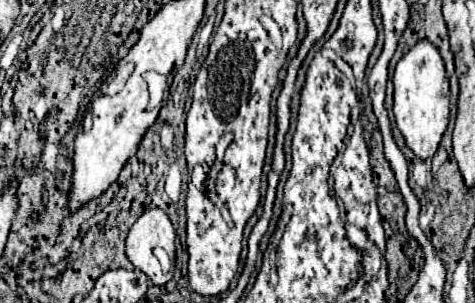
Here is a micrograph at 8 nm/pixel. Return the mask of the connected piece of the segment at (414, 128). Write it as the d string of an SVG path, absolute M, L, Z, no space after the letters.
M428 39L418 41L396 65L394 71L394 119L404 135L406 145L420 159L428 159L436 153L438 143L448 127L448 77L438 47Z

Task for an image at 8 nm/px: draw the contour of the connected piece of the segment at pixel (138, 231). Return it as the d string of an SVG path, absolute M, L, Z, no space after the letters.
M154 207L144 211L144 215L140 215L130 227L126 237L126 255L134 267L150 277L154 285L166 285L172 279L172 273L170 277L162 273L160 261L156 259L152 249L164 247L170 255L174 255L174 241L176 233L172 221L162 209Z

